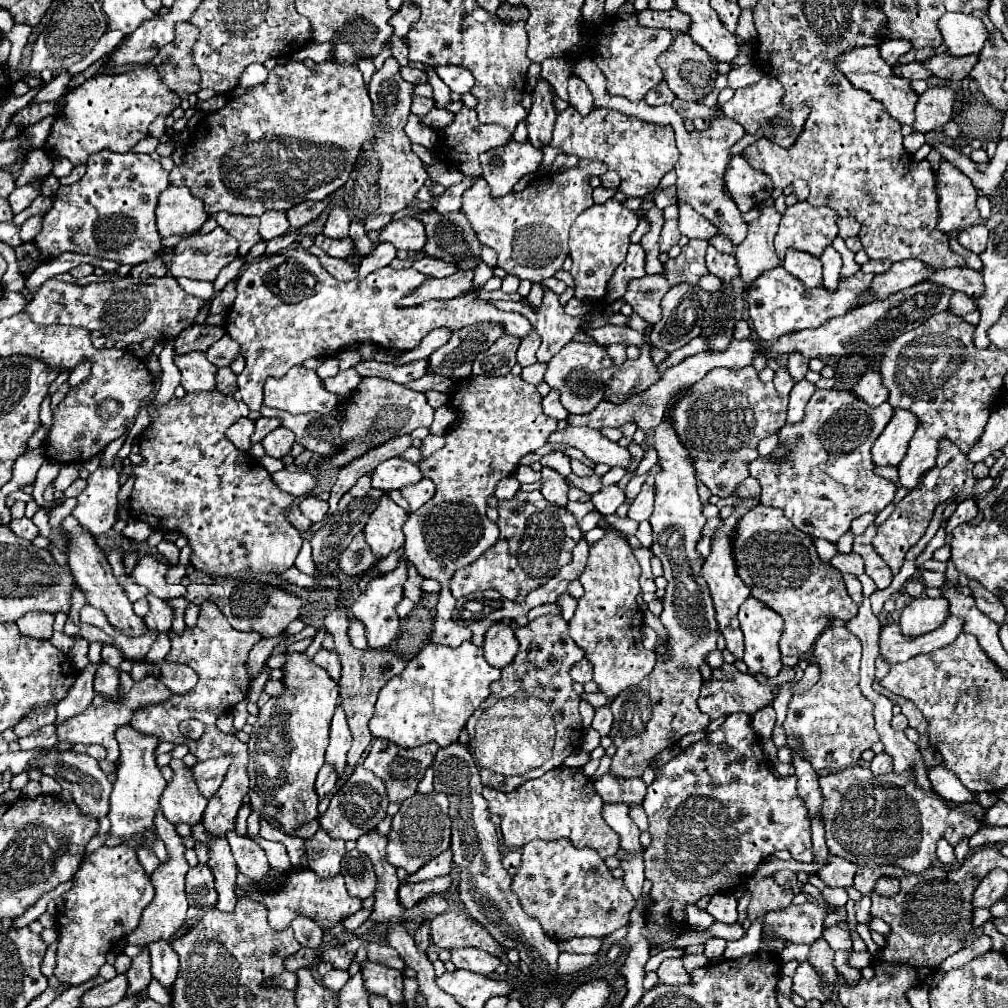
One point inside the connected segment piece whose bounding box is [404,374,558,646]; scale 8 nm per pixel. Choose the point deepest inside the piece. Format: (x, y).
(500, 419)

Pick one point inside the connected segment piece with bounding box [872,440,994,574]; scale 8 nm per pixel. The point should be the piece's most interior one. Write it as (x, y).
(952, 477)

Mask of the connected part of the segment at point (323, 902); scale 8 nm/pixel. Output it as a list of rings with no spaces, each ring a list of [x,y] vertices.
[[[296,870],[290,872],[284,880],[284,888],[278,890],[268,890],[268,892],[242,892],[240,888],[236,888],[236,896],[250,896],[254,900],[260,900],[266,904],[268,908],[268,922],[274,930],[284,930],[290,926],[294,914],[306,914],[310,918],[316,918],[316,922],[322,928],[330,928],[334,924],[338,924],[342,918],[362,910],[362,900],[354,898],[346,892],[344,886],[344,878],[336,876],[330,880],[320,880],[312,870]]]

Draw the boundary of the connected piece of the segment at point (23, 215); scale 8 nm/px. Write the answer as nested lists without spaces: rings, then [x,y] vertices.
[[[38,196],[26,210],[22,210],[20,214],[16,214],[14,216],[14,224],[16,226],[22,226],[22,222],[26,220],[26,218],[30,218],[30,216],[34,216],[34,214],[40,214],[40,216],[44,216],[48,210],[52,208],[52,198],[48,198],[48,196]]]

